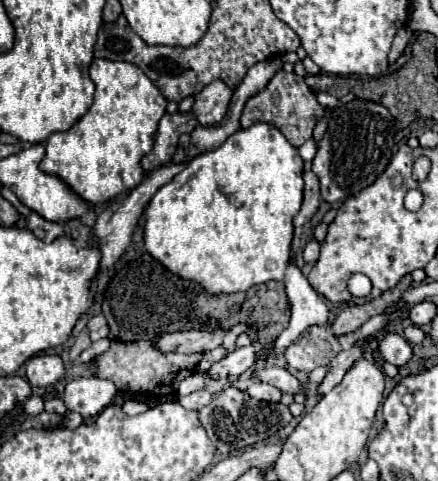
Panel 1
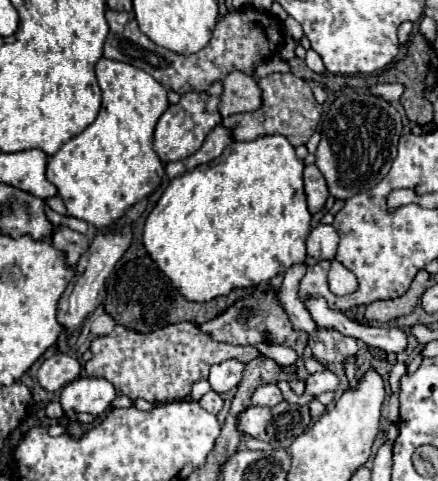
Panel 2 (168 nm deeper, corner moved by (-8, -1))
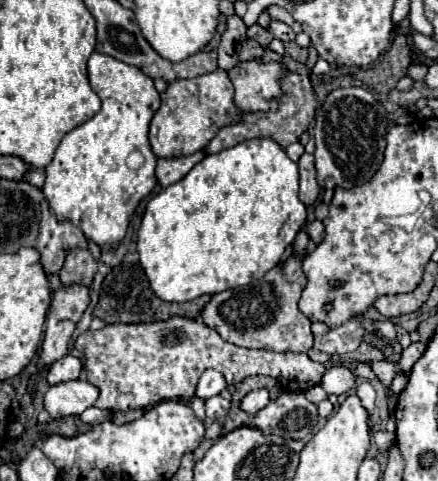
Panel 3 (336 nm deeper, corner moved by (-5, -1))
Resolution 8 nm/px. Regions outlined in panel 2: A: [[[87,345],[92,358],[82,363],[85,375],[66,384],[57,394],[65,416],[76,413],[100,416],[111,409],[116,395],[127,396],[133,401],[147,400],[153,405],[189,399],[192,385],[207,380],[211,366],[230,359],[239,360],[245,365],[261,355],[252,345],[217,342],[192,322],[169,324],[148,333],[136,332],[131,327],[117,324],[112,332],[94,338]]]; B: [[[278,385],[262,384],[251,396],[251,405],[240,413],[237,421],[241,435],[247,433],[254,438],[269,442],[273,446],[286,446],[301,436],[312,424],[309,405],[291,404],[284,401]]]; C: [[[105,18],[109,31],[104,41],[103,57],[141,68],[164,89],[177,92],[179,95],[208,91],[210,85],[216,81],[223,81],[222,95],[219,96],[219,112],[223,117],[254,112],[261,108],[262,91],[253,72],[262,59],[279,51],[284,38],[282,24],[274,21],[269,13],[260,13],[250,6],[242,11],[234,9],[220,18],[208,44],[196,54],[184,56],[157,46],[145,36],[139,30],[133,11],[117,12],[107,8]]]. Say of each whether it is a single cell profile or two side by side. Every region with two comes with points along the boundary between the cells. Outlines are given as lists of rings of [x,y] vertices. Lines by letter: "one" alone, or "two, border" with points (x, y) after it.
A: two, border (85, 375), (105, 379), (114, 388), (116, 394)
B: two, border (283, 401), (270, 406), (251, 405)
C: two, border (252, 75), (235, 69), (223, 80)

